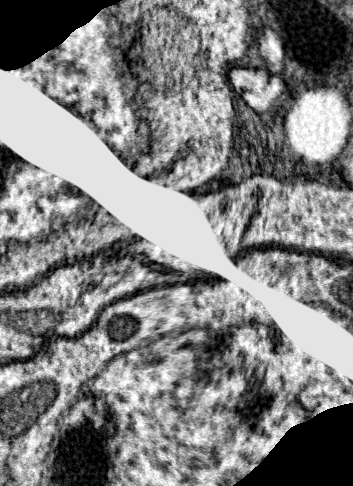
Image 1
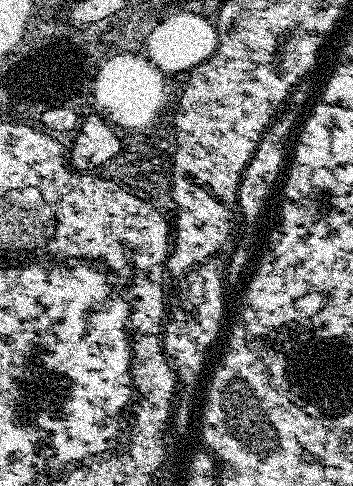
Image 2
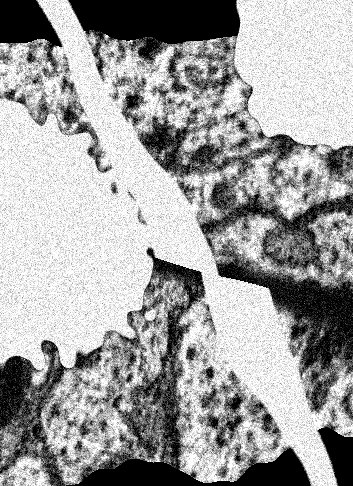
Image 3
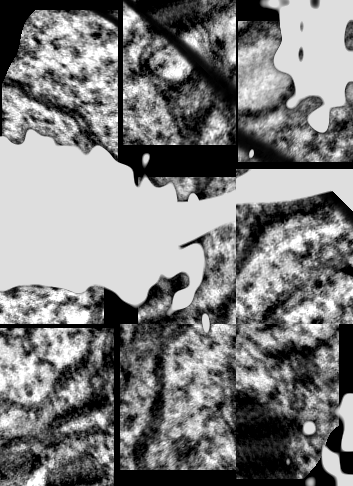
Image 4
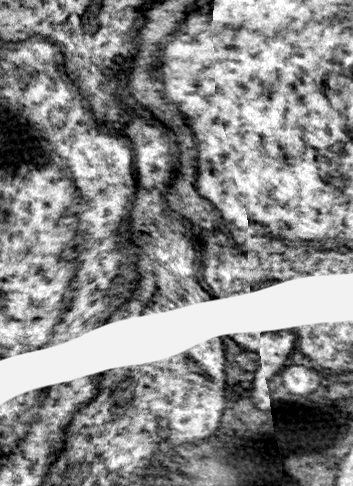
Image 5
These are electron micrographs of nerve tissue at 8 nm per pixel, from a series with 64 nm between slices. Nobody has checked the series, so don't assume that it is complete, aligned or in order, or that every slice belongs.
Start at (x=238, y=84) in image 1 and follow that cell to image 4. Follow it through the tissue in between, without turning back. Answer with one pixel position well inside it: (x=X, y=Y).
(x=177, y=60)

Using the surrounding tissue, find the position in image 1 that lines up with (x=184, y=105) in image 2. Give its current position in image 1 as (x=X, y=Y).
(x=312, y=184)

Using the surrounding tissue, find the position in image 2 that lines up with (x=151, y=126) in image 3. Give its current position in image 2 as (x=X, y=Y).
(x=294, y=213)

